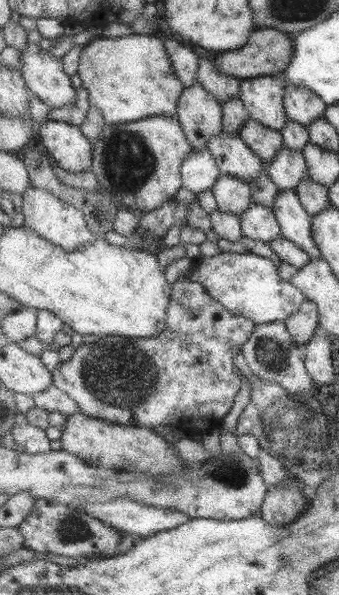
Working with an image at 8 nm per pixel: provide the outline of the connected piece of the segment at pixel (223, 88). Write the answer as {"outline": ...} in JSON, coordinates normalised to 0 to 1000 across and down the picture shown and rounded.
{"outline":[[[587,99],[587,119],[581,136],[625,155],[649,170],[661,173],[670,166],[702,165],[711,155],[708,131],[655,126],[637,113],[634,99]]]}

